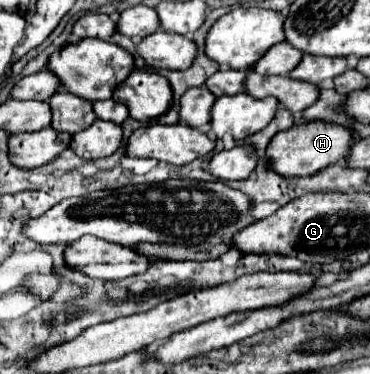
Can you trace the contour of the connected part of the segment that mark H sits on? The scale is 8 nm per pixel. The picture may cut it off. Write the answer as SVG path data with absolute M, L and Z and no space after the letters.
M302 123L302 125L292 125L288 131L280 131L274 135L274 141L270 141L270 145L266 147L266 157L270 161L270 167L282 175L282 177L306 177L306 175L314 175L320 169L328 167L328 165L336 165L336 161L340 163L348 153L350 153L350 145L352 145L352 131L342 127L342 125L334 125L334 123Z

